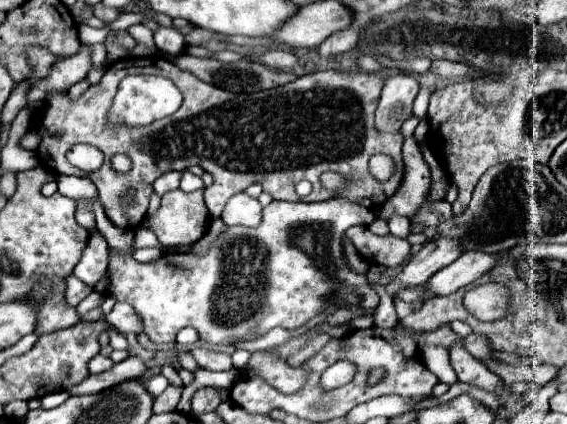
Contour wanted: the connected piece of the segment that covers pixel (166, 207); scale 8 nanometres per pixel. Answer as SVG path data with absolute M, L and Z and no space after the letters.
M175 189L175 191L169 191L161 197L161 207L159 211L149 217L143 225L147 229L151 229L159 243L165 245L165 247L171 247L171 245L191 245L195 241L199 241L205 233L207 233L207 207L205 207L205 201L203 201L203 189L197 189L197 191L191 191L191 193L185 193L181 189Z

